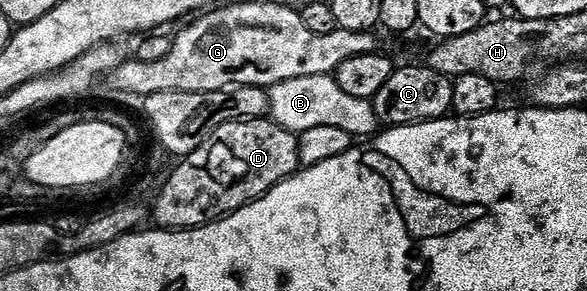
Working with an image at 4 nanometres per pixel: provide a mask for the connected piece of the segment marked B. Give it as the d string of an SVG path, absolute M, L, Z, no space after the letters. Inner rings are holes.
M306 75L302 79L286 79L271 86L268 89L268 112L276 124L297 135L310 131L310 127L342 127L342 131L346 131L354 139L368 139L381 128L372 102L348 95L332 75Z

